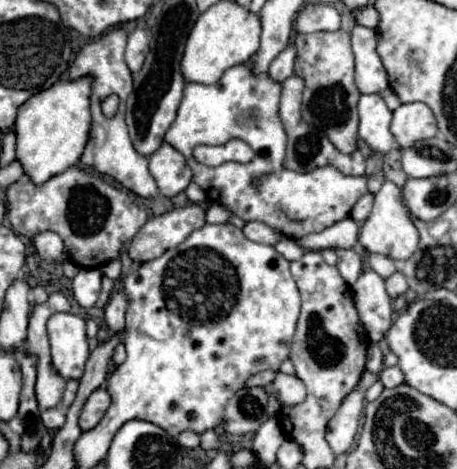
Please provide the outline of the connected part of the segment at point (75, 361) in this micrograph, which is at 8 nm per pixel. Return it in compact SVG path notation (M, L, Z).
M55 313L49 323L51 363L63 379L79 381L89 357L85 321L73 313Z

